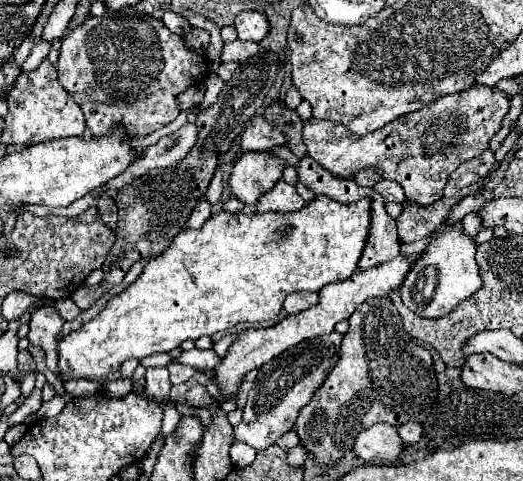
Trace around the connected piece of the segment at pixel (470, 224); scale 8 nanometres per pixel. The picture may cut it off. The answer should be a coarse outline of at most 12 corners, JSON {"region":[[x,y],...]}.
{"region":[[476,213],[462,219],[464,231],[476,239],[480,227]]}

